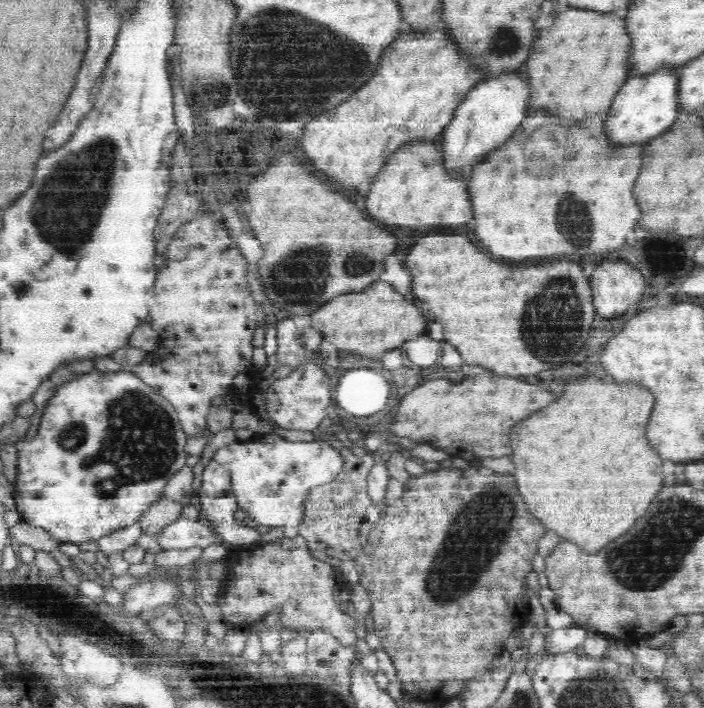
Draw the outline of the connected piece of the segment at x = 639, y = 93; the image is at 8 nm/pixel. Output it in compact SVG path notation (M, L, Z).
M674 68L660 69L647 75L628 76L610 106L604 122L607 140L624 148L644 145L644 142L664 134L676 122L678 111L678 74Z

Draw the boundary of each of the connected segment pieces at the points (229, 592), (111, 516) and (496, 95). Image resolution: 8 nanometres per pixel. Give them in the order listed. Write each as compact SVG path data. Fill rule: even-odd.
M299 534L292 538L275 539L254 550L228 550L228 572L216 605L216 609L222 609L225 624L228 627L244 622L252 624L268 612L280 608L282 616L279 628L296 631L306 638L313 630L320 629L335 636L344 646L355 646L358 638L354 631L356 618L342 612L343 605L352 604L352 581L344 584L340 578L336 578L332 565L320 557L316 559L310 552Z
M130 370L94 371L83 374L81 377L76 377L76 380L58 386L56 394L52 396L49 402L46 402L46 407L44 407L44 412L40 419L38 434L30 439L22 437L19 442L14 444L18 458L16 460L18 478L16 478L16 483L14 483L12 493L17 511L20 512L26 524L43 528L50 533L50 536L62 543L80 544L88 541L97 541L102 536L110 534L111 531L138 523L139 516L148 506L162 498L167 482L186 464L187 454L184 452L186 438L187 434L183 431L178 413L175 412L174 407L149 385L146 385L146 382L143 382L136 373L132 373Z
M516 69L514 72L501 74L500 77L486 78L478 83L456 106L454 119L448 122L438 140L442 143L443 168L450 174L468 172L474 165L484 161L485 156L497 149L512 136L512 133L522 124L526 118L526 98L530 98L530 90L526 90L526 74Z

